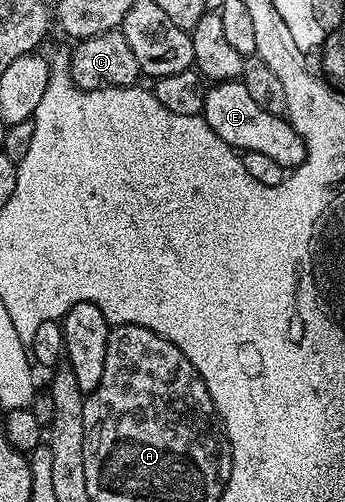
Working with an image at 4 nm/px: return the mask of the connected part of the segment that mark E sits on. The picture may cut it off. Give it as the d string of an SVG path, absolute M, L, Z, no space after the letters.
M242 81L211 83L206 92L203 120L207 122L209 129L213 129L213 133L217 133L217 137L221 137L221 141L227 143L228 147L239 153L252 151L268 155L284 169L300 167L305 161L307 156L305 141L297 133L290 118L261 109L261 105L257 105L257 101L249 97L249 89L245 89Z

